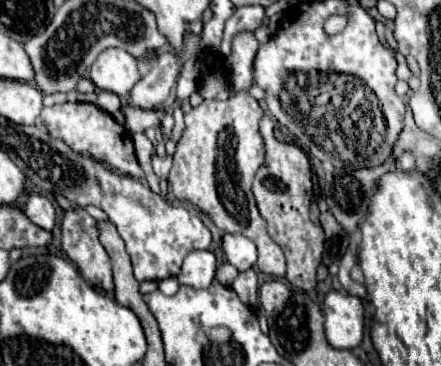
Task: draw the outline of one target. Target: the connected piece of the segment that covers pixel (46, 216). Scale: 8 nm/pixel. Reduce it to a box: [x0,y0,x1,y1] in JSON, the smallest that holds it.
[25,194,55,230]

